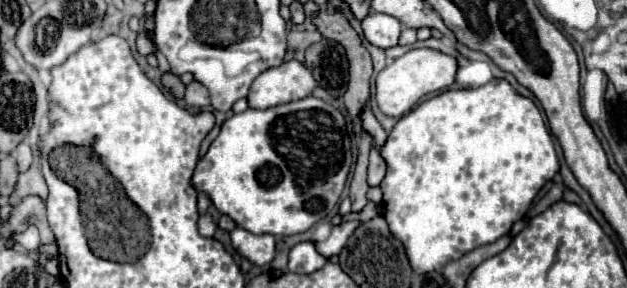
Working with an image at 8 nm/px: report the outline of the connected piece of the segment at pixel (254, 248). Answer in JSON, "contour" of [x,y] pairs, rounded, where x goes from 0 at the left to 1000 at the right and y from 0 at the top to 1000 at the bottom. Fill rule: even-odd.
{"contour":[[[378,785],[368,806],[368,847],[384,889],[397,896],[410,924],[429,917],[439,889],[439,819],[432,819],[432,813],[410,819],[410,813],[400,813],[397,799]]]}

